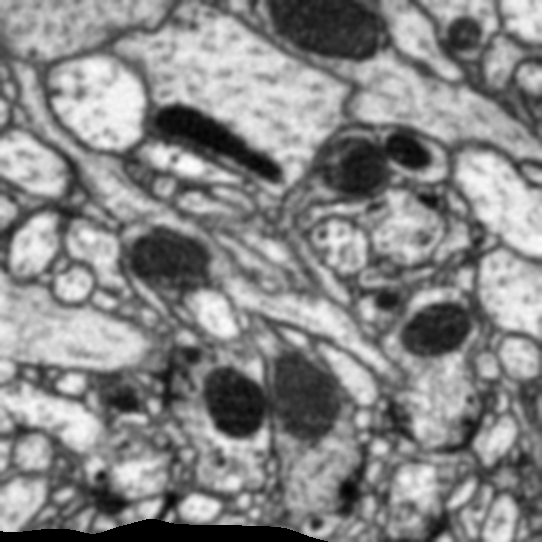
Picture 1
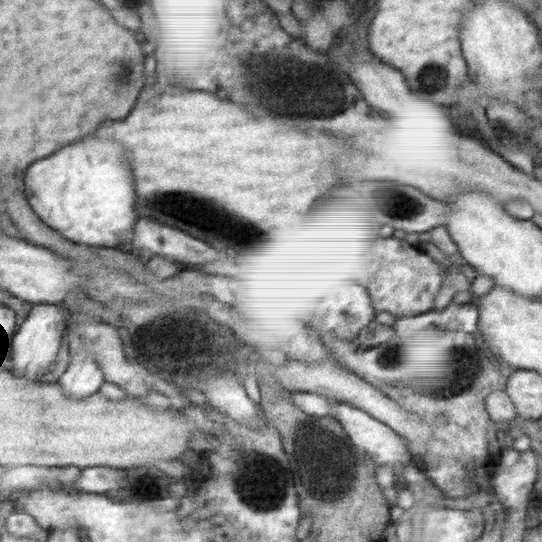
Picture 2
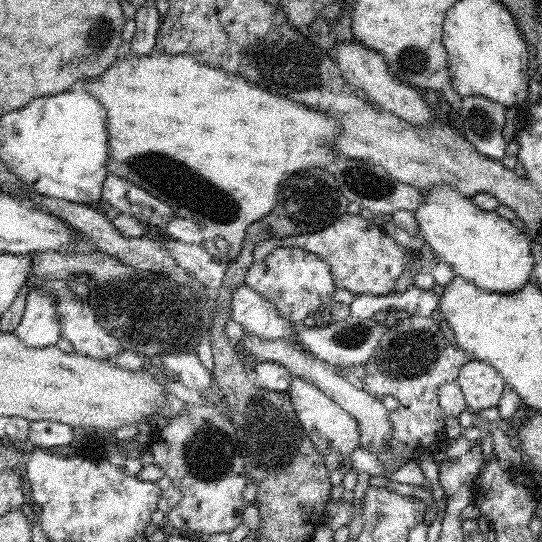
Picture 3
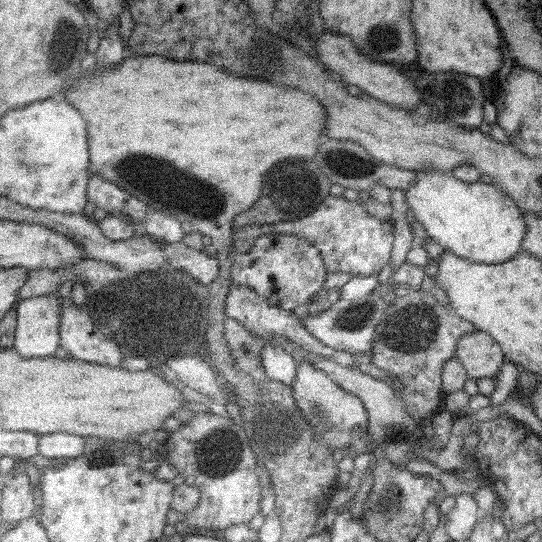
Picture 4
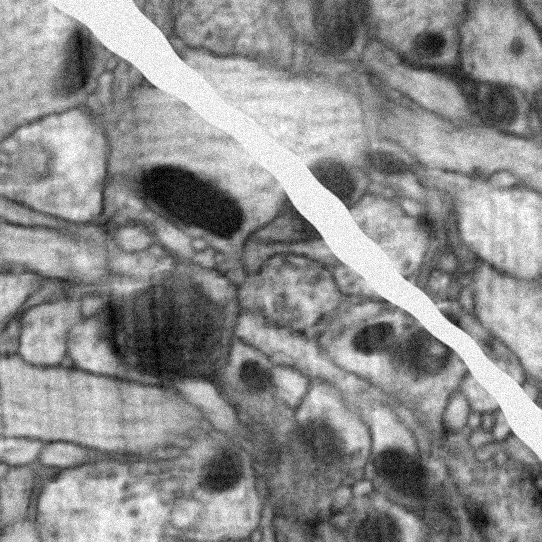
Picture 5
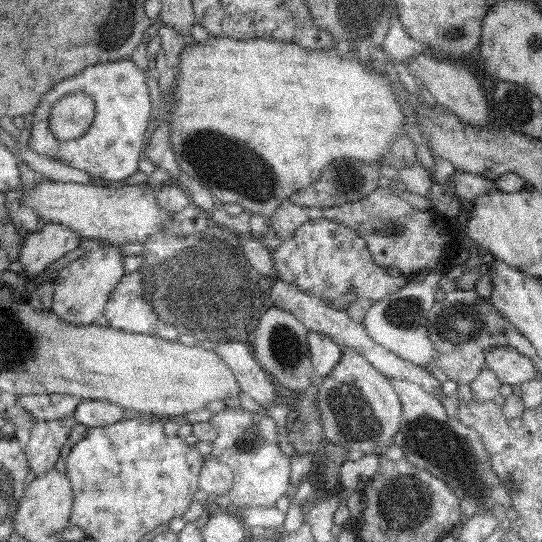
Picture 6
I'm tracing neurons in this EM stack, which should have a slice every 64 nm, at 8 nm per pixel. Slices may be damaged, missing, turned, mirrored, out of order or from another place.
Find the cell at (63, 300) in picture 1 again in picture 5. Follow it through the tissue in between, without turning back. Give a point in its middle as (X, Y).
(43, 337)

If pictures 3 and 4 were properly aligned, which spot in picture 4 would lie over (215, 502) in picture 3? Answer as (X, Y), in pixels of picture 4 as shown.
(227, 496)

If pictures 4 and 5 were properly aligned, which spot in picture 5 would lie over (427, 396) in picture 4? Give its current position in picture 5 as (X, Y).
(429, 427)

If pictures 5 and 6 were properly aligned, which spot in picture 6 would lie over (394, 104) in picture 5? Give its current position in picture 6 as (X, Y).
(412, 95)

